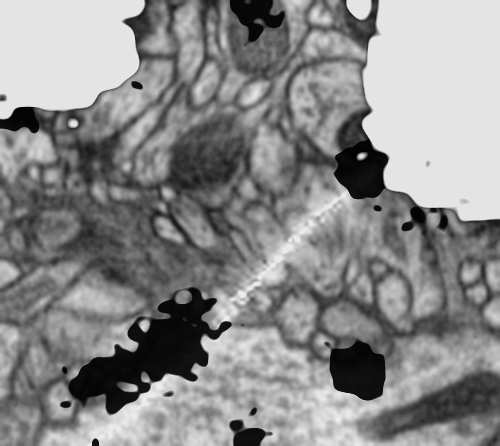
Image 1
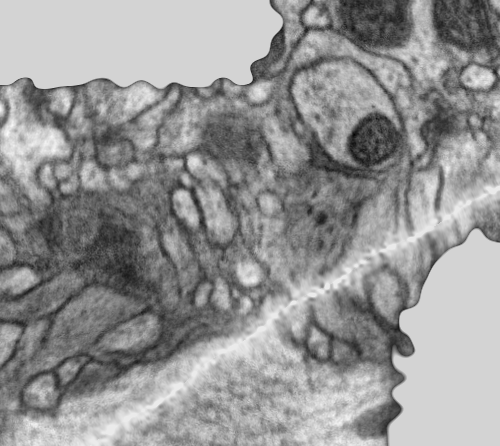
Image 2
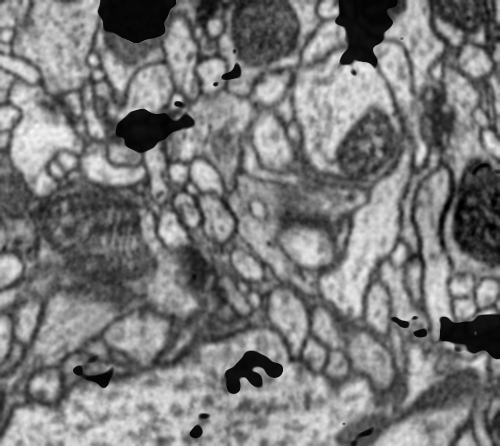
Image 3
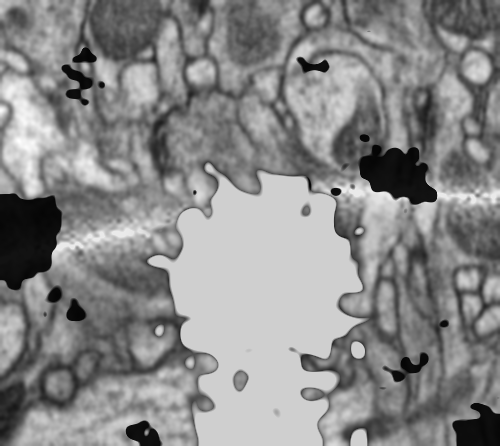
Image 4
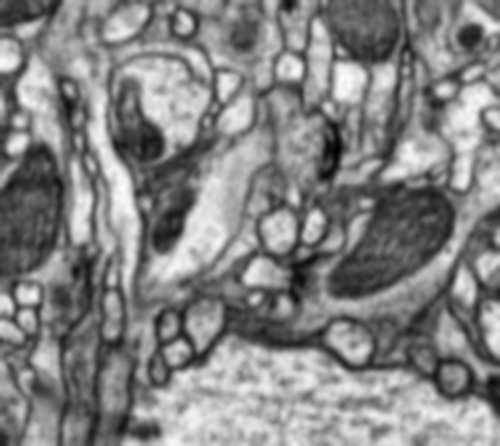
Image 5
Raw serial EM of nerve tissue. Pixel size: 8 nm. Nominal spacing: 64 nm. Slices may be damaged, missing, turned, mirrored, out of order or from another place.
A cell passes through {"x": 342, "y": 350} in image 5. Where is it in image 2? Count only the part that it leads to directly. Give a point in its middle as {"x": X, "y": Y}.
{"x": 136, "y": 336}

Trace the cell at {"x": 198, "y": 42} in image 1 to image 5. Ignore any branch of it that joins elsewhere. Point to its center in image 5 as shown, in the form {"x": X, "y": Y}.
{"x": 315, "y": 86}

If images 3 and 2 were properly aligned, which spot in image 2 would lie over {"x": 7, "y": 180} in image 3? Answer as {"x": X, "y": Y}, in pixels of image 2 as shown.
{"x": 0, "y": 194}

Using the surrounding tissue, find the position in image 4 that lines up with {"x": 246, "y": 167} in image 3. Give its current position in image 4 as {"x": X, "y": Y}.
{"x": 246, "y": 166}

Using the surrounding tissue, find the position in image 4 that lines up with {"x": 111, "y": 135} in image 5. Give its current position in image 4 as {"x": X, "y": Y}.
{"x": 383, "y": 139}

